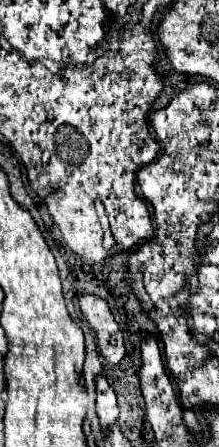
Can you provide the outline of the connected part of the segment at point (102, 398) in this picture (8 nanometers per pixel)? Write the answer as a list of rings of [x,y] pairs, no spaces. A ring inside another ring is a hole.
[[[104,376],[96,378],[96,414],[98,414],[100,426],[104,430],[108,430],[112,424],[116,424],[118,414],[120,414],[116,394]]]

